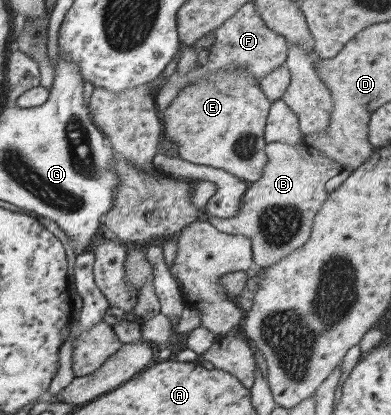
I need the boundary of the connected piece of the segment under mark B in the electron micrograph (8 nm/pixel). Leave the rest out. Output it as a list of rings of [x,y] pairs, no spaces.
[[[285,142],[266,143],[264,147],[268,160],[259,180],[250,182],[242,197],[242,204],[237,215],[228,218],[215,217],[202,212],[203,218],[212,223],[219,231],[229,235],[244,235],[251,240],[252,258],[256,267],[266,268],[288,256],[294,249],[300,248],[308,239],[311,228],[324,201],[328,198],[326,183],[341,172],[342,165],[327,157],[318,149],[305,142],[286,144]]]

